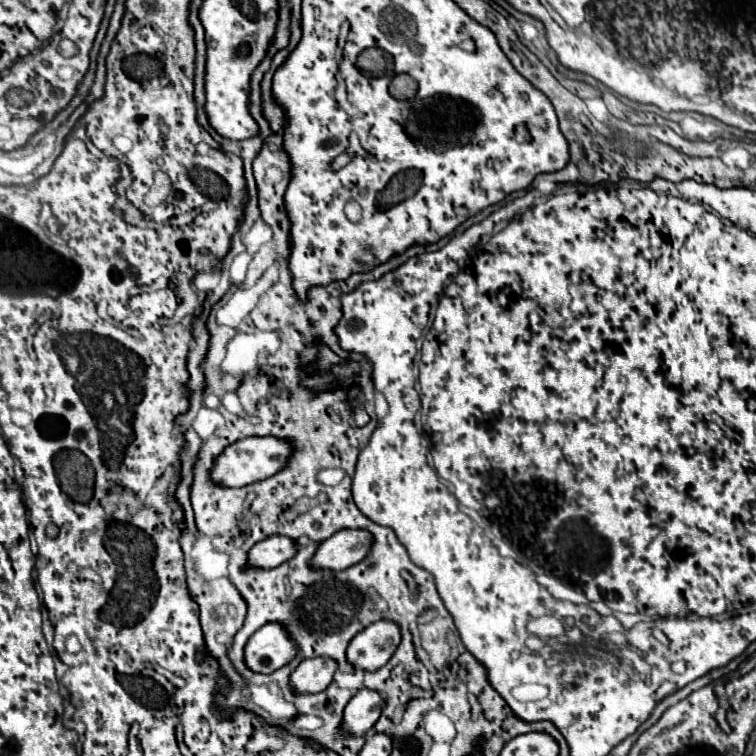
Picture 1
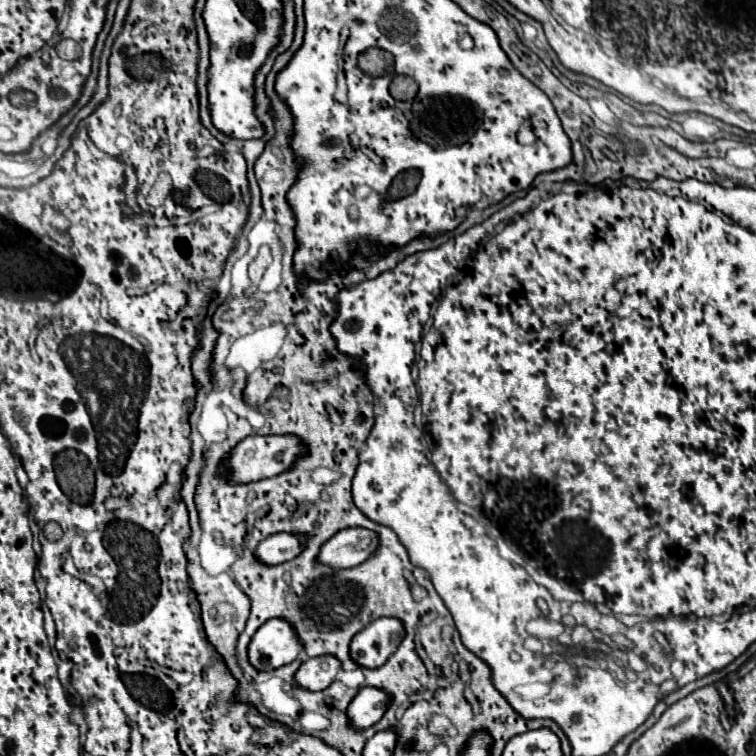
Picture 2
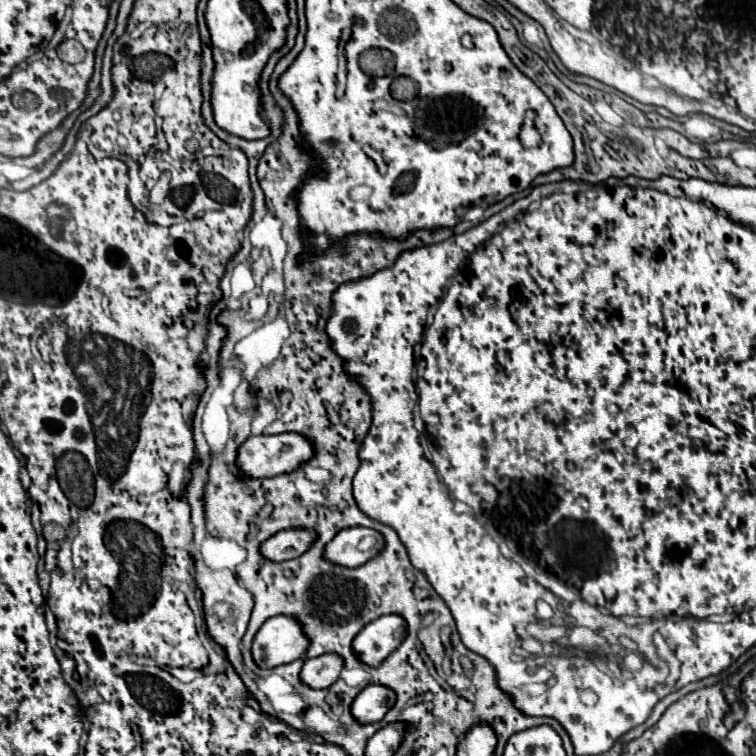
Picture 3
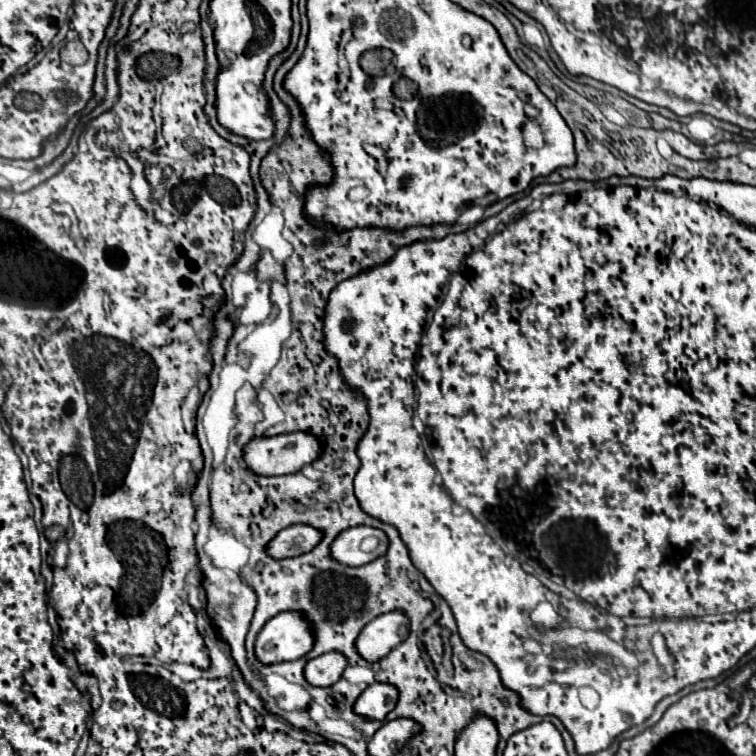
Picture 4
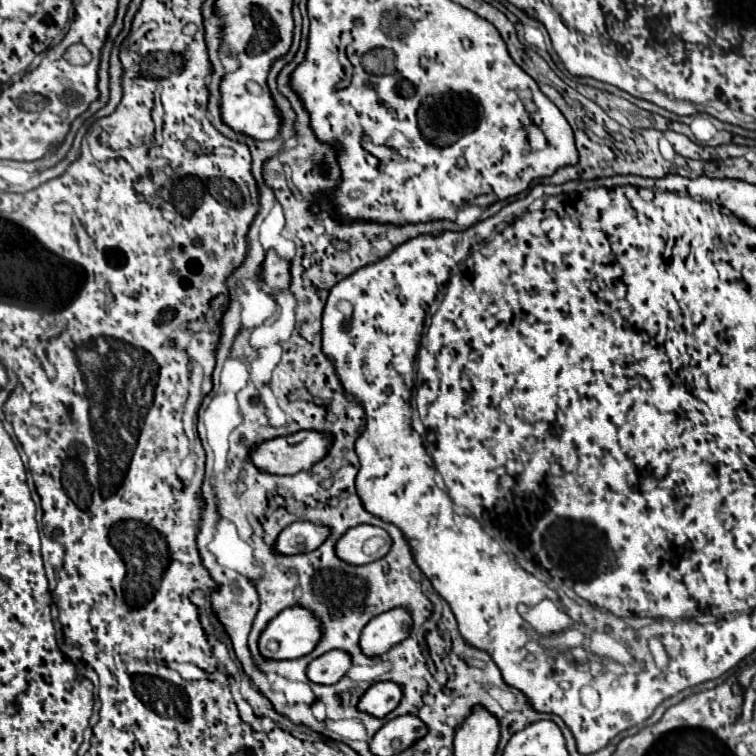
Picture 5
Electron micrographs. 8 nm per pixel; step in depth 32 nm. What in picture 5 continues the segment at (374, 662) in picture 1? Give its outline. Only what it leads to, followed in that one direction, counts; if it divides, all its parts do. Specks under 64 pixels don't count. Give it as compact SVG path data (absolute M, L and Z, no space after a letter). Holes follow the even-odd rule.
M392 608L392 612L382 612L380 616L376 616L376 620L370 620L360 636L360 646L362 652L368 656L380 656L384 652L388 652L394 644L402 642L408 632L412 630L412 614L406 608Z

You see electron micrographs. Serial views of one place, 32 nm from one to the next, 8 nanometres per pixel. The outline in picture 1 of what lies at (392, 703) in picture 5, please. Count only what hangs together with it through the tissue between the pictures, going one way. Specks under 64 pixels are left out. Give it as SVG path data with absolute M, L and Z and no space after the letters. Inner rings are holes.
M370 688L358 690L358 694L348 702L344 710L346 732L360 736L366 730L370 730L380 718L382 708L384 708L384 698L376 690L370 690Z

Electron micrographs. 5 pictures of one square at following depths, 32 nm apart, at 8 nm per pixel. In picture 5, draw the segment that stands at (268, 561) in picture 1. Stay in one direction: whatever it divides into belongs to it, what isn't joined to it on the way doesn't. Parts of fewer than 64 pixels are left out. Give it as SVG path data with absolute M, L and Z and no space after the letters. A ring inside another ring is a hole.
M294 522L282 530L276 540L278 554L302 554L320 548L328 538L328 528L324 524L308 524L308 522Z

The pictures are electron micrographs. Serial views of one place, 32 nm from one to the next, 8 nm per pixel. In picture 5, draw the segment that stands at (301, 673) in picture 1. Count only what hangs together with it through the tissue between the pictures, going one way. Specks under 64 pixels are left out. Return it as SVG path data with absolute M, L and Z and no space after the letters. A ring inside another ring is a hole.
M332 650L312 660L308 666L308 678L316 684L336 684L352 666L352 656L344 650Z

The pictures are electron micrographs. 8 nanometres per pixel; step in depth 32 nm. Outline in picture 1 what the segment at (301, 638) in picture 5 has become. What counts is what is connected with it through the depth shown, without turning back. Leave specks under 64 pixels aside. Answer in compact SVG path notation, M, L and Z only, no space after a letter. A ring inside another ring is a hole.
M264 624L244 648L246 664L254 672L270 674L286 666L296 656L296 644L288 640L288 632L280 624Z

